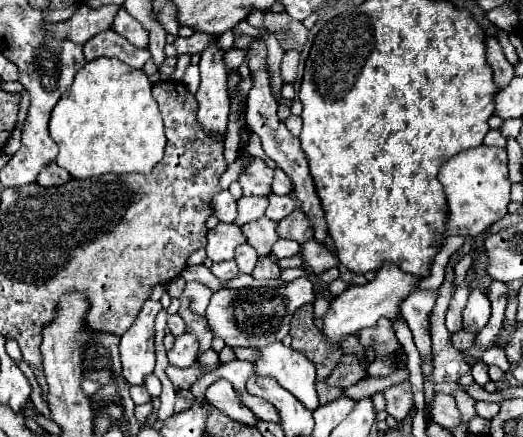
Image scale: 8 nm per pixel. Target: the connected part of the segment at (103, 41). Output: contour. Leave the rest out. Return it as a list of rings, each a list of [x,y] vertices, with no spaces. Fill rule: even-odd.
[[[107,29],[95,35],[93,39],[89,39],[83,45],[83,55],[85,55],[85,61],[93,61],[97,57],[117,57],[135,69],[141,69],[145,61],[151,59],[149,49],[133,47],[131,43],[127,43],[127,39],[117,35],[113,29]]]

